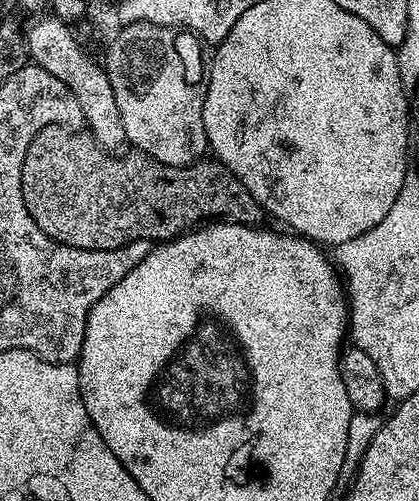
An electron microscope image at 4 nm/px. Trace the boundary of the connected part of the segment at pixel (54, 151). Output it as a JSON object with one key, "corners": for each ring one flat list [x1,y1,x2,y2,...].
{"corners":[[51,125,38,131,27,148,27,154,23,160,23,168,21,169,21,195,23,196,23,204,27,204,27,212,31,212,31,220,35,220,35,224,39,224,39,228,48,238,62,242,64,246,79,248,80,250,118,250,132,242,160,244,170,238,177,237,178,234,188,234,191,230,196,230,206,224,212,224,214,222,255,226,262,221,260,218,263,218,263,211,261,205,255,200,255,196,251,196,251,192,247,192,245,185,242,184,222,162,202,160,200,162,193,162,190,166,168,166,140,152,125,152,118,156,107,153,107,151,93,139,92,134,84,131,81,133,79,131,80,130,75,131,67,126]]}

